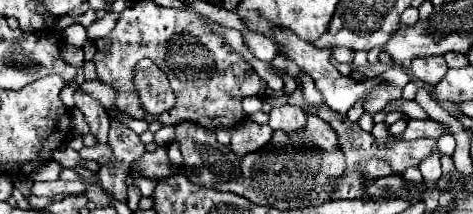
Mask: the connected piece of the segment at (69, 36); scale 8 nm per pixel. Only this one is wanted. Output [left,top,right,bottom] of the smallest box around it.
[63,24,87,48]

